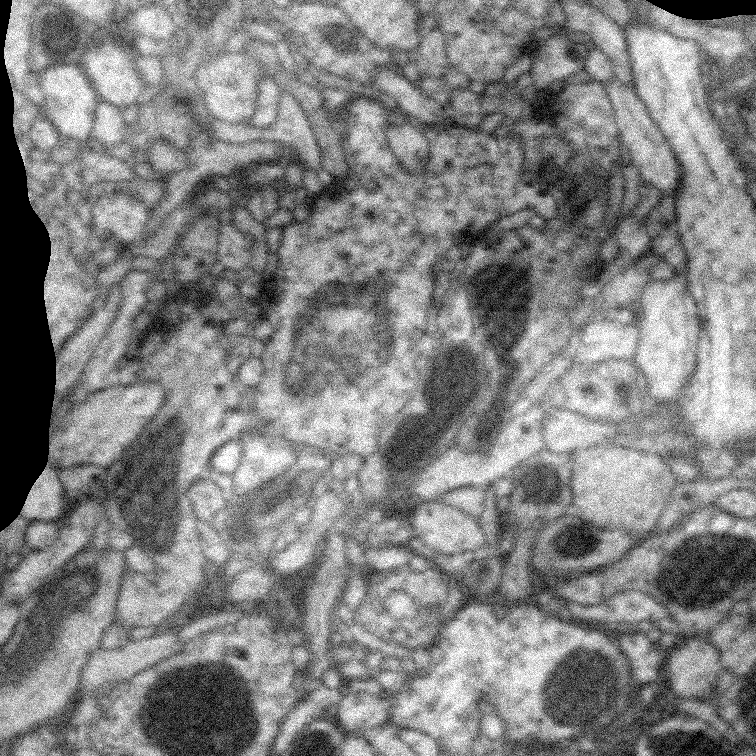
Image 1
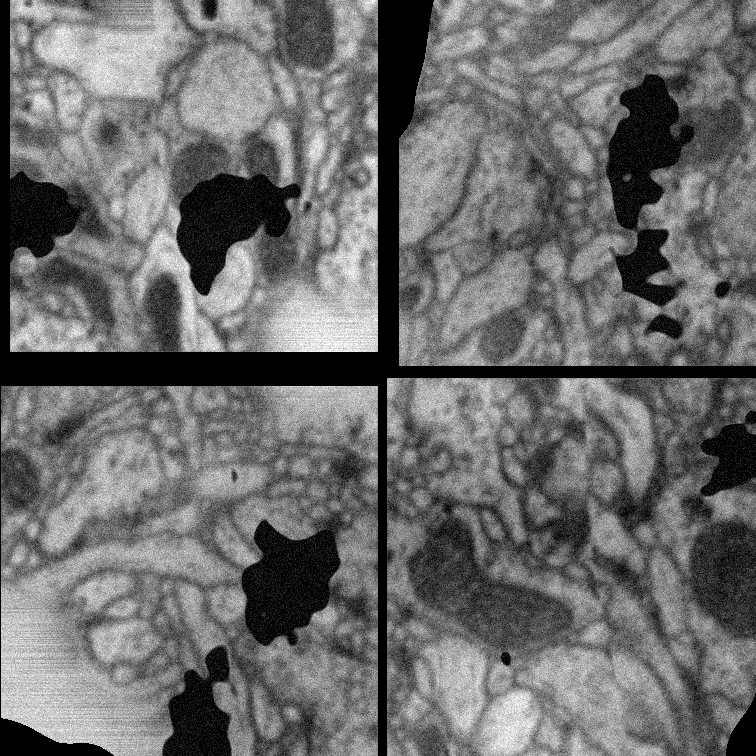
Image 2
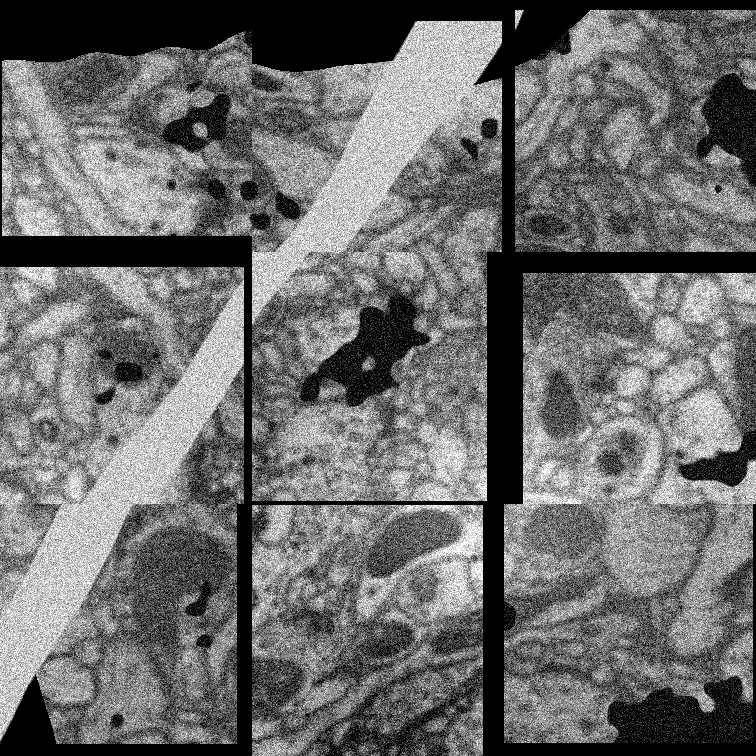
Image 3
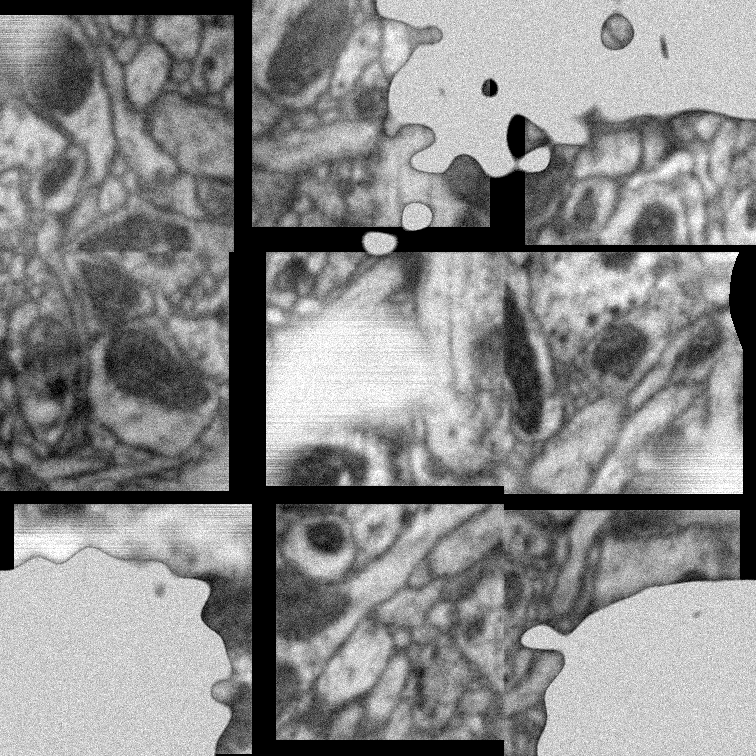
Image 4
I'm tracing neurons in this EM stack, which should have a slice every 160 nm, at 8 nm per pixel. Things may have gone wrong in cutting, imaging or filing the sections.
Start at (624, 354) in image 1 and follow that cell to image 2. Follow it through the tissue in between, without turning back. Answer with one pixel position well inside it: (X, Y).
(71, 100)

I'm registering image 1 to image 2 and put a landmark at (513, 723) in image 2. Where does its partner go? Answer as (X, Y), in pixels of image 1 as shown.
(45, 507)

